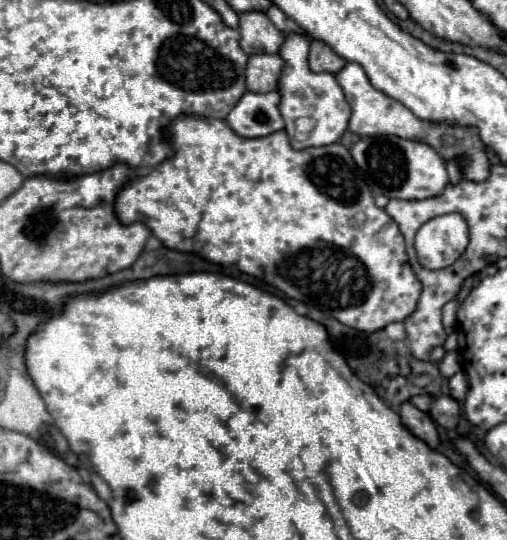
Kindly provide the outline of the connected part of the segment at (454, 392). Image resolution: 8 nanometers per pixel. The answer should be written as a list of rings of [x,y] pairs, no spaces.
[[[463,371],[455,373],[455,375],[449,379],[449,391],[451,391],[451,397],[457,399],[459,403],[463,403],[465,395],[467,395],[467,387],[469,387],[469,383],[467,383],[467,375],[465,375]]]

